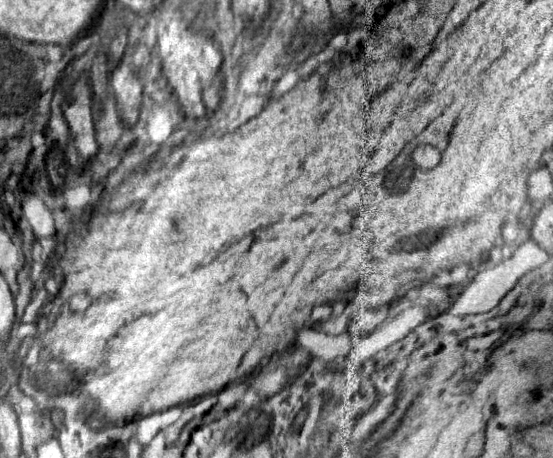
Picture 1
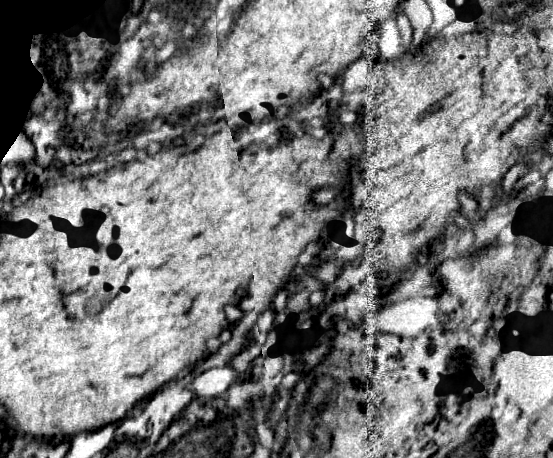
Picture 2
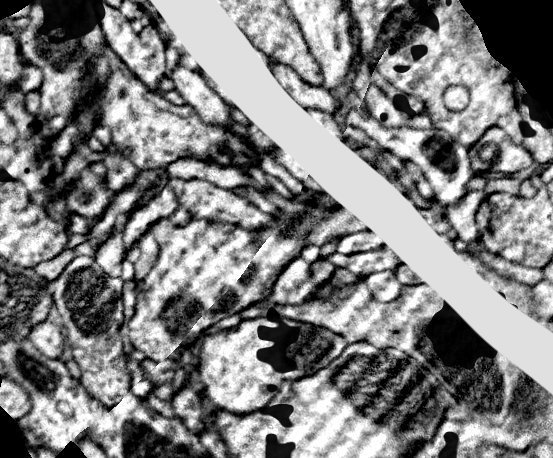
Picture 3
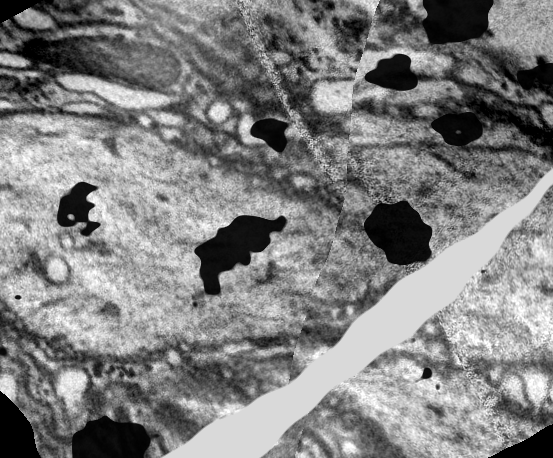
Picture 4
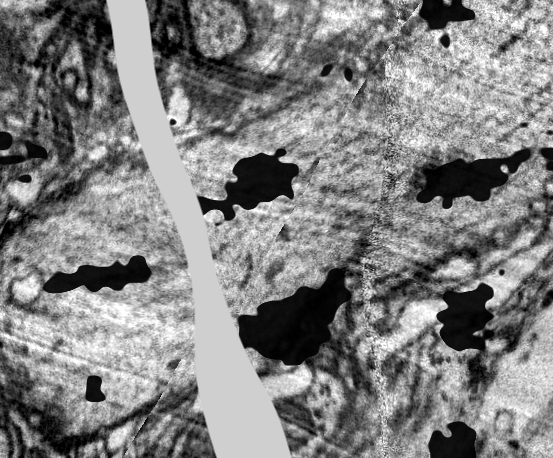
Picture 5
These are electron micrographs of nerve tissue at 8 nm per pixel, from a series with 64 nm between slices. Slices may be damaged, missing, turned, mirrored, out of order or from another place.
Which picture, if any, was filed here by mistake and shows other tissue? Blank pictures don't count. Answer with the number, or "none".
3

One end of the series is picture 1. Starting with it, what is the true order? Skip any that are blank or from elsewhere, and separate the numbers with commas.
1, 5, 4, 2

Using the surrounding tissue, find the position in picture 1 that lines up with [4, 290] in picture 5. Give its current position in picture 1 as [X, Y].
[58, 302]

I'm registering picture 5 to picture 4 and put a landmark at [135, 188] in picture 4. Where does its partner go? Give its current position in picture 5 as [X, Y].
[181, 316]

